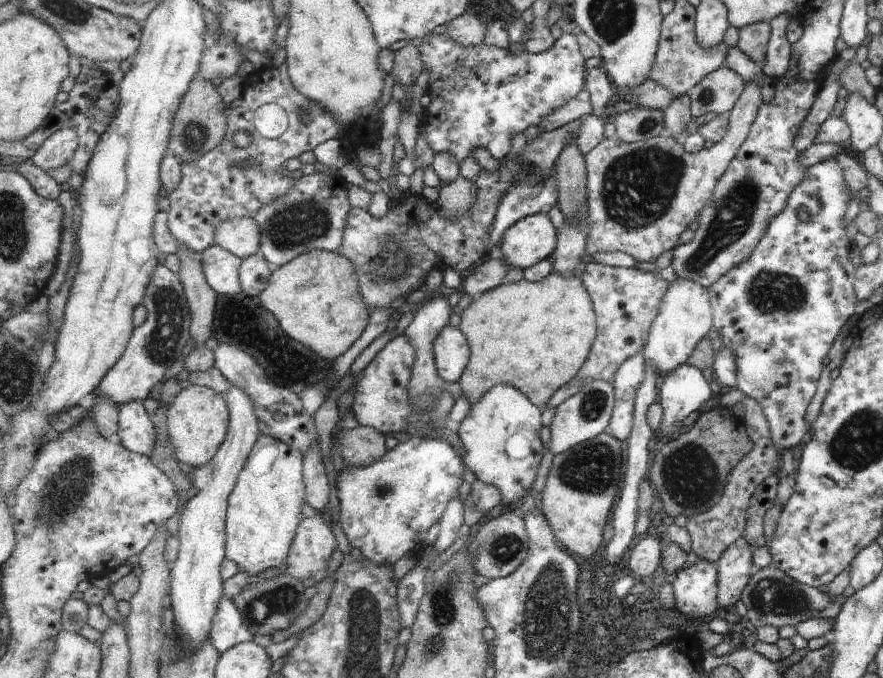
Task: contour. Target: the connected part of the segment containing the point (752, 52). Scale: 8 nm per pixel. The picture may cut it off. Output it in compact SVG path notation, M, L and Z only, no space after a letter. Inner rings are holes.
M769 22L753 23L740 29L737 48L754 63L762 66L767 56L767 45L771 36Z

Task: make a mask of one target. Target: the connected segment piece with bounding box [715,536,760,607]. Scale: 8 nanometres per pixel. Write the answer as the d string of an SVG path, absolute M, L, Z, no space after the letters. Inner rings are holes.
M744 536L722 554L715 566L719 579L717 598L722 607L738 603L748 580L760 570L753 564L752 548Z

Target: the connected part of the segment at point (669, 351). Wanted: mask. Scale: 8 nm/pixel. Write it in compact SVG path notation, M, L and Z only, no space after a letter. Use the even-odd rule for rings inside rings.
M677 279L673 286L667 291L662 300L660 313L655 319L652 333L645 349L648 363L654 364L663 376L674 373L680 366L689 363L693 353L697 350L699 343L706 338L714 326L714 311L712 306L712 296L709 290L702 287L700 283L689 279Z

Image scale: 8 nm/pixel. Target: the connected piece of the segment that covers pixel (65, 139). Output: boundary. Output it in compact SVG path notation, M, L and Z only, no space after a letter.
M66 128L54 134L33 157L35 164L48 171L62 168L74 161L81 146L81 136L74 128Z

